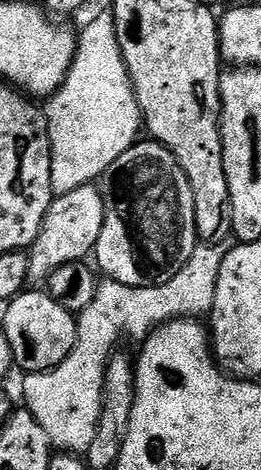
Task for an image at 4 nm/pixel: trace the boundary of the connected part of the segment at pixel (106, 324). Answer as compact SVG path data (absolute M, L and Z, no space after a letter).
M198 243L187 266L171 278L167 290L134 290L108 278L98 283L95 302L76 317L77 341L71 354L51 370L28 373L21 384L25 391L24 407L43 426L43 430L47 430L47 438L54 449L65 454L88 453L105 406L109 361L118 351L117 343L124 336L141 342L153 329L169 320L201 318L212 312L219 270L229 249L228 243Z

